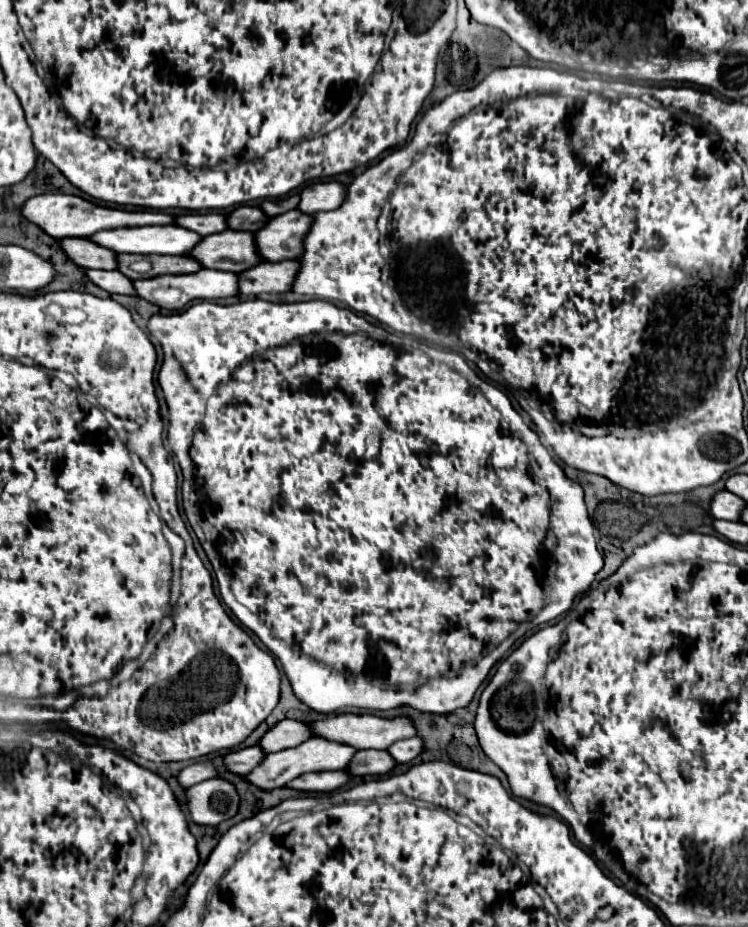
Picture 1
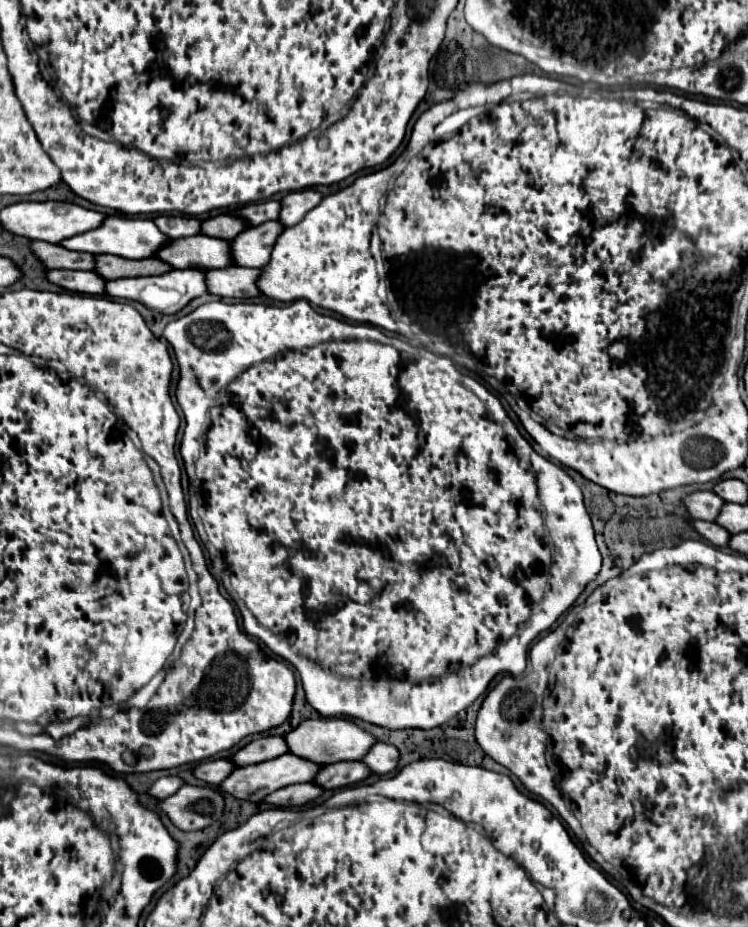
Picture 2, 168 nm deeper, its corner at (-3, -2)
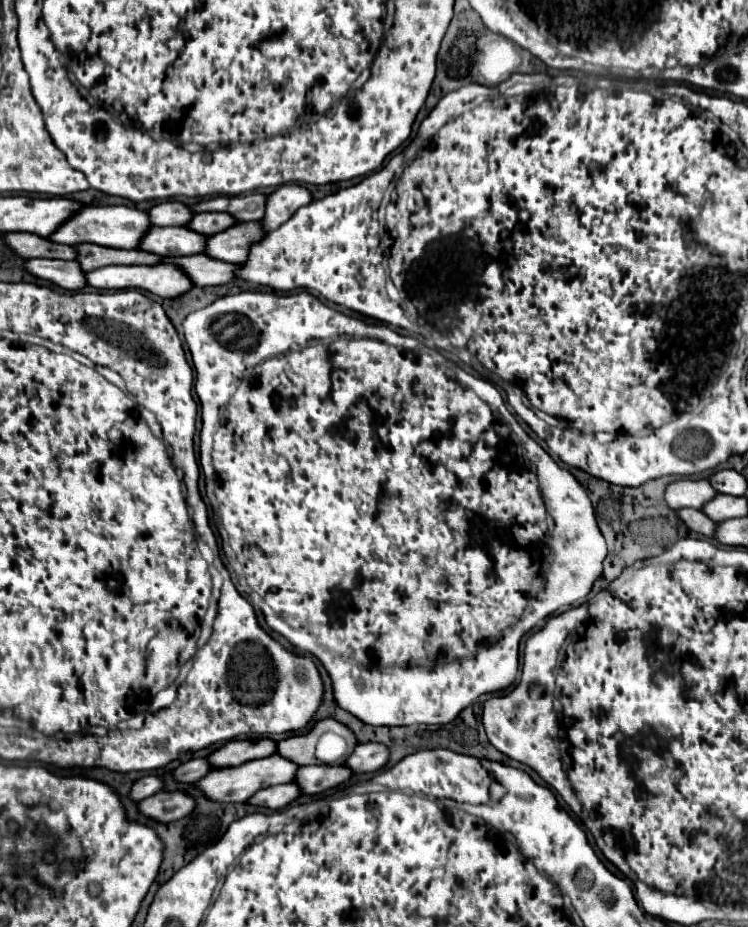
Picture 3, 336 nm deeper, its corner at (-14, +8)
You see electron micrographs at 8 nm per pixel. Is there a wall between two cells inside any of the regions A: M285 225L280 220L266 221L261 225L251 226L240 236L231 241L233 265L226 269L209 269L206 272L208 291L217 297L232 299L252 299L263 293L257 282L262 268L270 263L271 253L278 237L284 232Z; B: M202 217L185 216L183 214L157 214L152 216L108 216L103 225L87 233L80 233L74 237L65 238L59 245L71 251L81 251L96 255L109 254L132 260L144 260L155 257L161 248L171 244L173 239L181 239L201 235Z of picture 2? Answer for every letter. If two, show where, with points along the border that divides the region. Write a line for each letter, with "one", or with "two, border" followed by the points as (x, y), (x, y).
A: two, border (233, 265), (238, 264), (240, 266), (261, 269)
B: two, border (153, 217), (152, 219), (159, 229), (173, 238)

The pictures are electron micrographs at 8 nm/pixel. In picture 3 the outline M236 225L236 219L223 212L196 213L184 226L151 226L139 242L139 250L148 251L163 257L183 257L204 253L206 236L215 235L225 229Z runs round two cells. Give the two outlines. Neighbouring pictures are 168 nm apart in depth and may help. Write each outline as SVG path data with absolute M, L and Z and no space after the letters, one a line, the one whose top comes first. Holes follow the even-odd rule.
M203 212L194 214L184 227L204 236L211 236L225 231L232 225L236 225L236 219L227 213Z
M151 226L139 242L139 250L163 257L204 253L206 236L184 226Z

